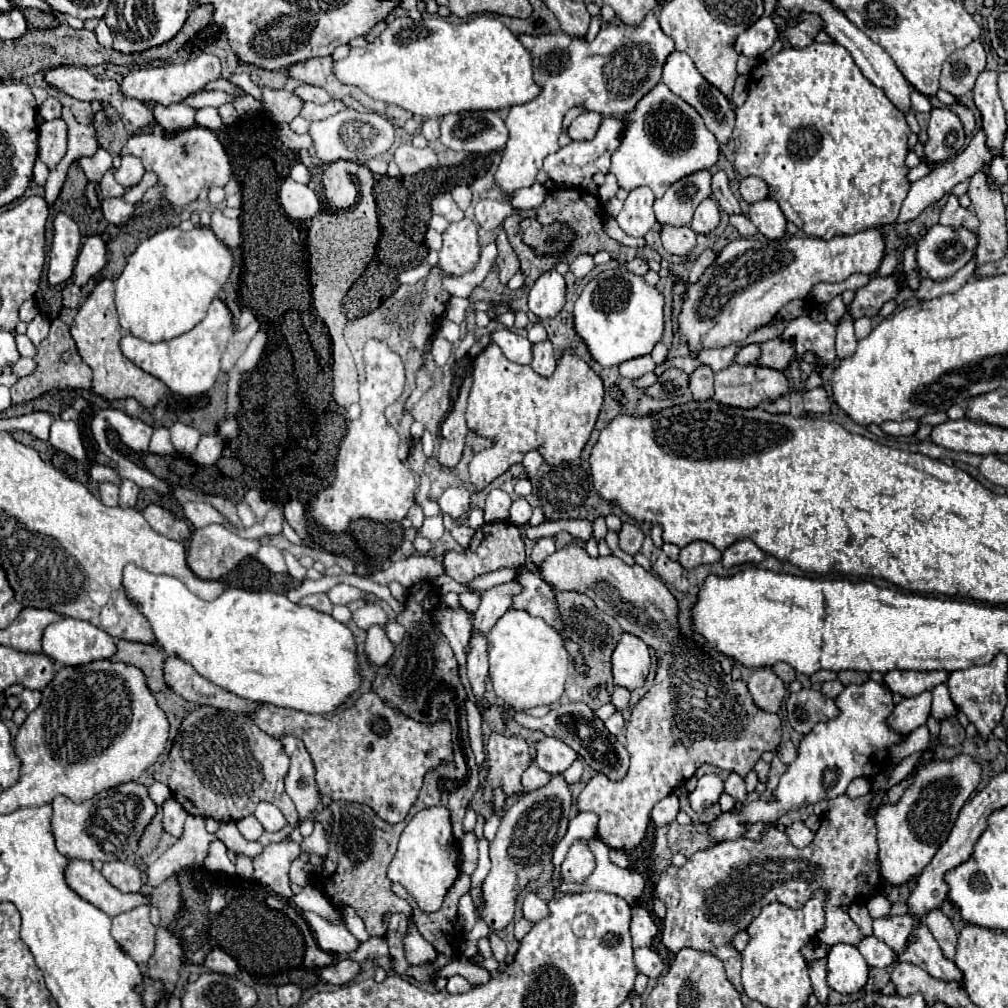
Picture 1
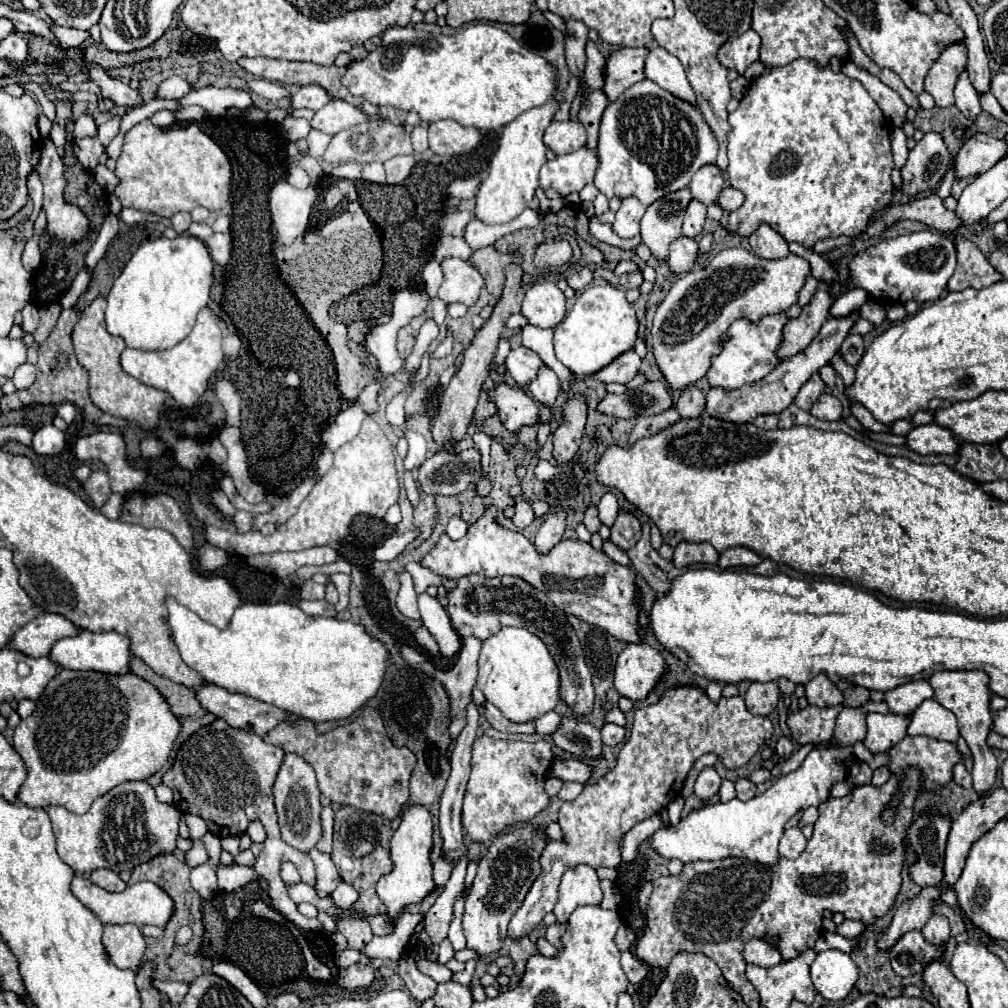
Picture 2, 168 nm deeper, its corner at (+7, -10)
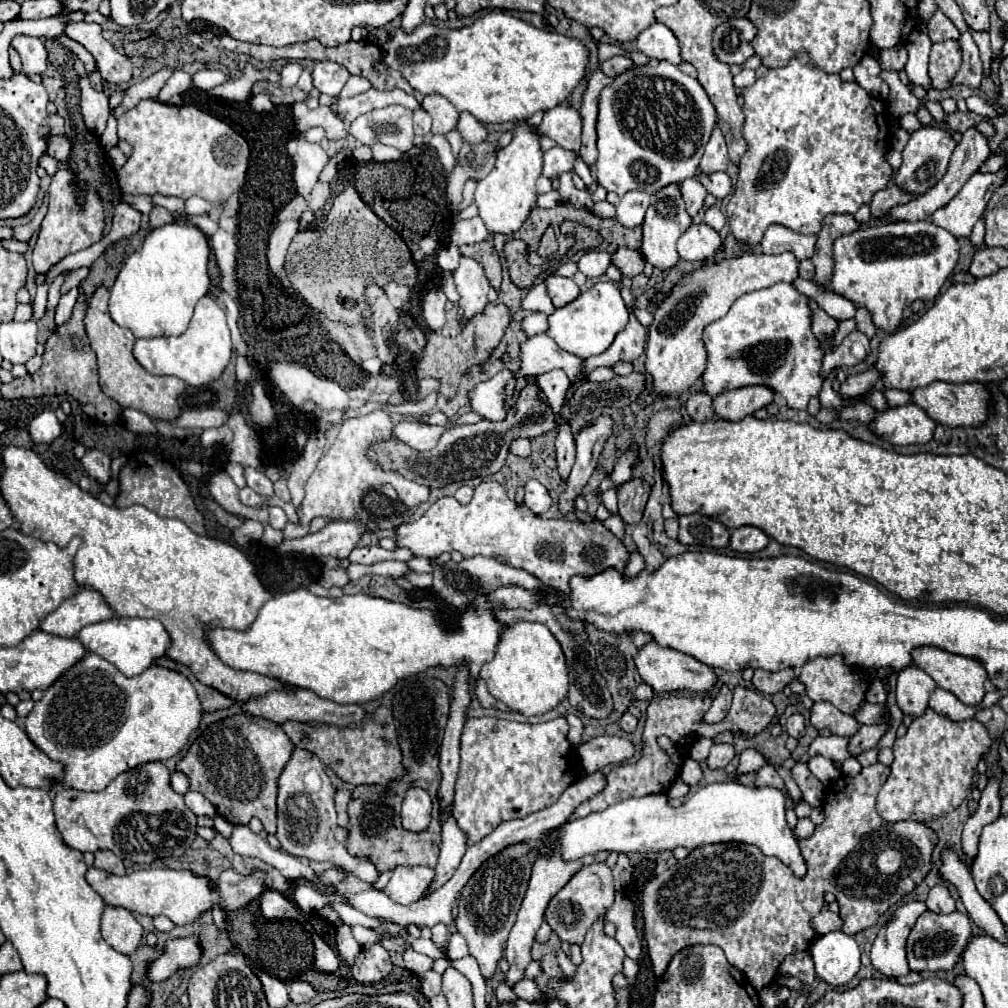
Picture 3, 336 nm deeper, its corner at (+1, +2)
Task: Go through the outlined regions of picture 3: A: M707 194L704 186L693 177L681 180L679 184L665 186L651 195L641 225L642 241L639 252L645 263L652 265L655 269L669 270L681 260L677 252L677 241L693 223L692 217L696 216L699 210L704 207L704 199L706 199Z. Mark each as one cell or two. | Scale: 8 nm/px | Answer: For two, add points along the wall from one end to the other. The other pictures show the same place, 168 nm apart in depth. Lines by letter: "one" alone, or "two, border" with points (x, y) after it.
A: two, border (679, 184), (678, 188), (685, 211), (691, 217)

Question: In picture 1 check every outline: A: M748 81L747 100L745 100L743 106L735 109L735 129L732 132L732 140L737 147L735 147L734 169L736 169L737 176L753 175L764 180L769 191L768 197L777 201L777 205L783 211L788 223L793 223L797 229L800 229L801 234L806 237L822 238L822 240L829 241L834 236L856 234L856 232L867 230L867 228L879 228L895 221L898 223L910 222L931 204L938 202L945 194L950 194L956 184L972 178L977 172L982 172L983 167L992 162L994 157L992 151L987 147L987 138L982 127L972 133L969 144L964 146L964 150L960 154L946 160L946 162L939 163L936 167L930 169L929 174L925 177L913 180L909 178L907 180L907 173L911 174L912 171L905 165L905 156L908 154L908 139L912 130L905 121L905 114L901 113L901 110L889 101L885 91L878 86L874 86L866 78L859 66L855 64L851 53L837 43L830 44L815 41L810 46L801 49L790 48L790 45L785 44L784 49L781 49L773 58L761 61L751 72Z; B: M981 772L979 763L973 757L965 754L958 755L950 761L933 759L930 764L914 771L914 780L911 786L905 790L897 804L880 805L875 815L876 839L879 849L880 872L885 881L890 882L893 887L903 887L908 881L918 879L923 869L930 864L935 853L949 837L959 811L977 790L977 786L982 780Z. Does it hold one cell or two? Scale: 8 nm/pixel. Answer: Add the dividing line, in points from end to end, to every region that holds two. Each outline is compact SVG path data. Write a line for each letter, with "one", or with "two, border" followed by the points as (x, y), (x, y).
A: two, border (911, 180), (900, 205), (896, 220)
B: one

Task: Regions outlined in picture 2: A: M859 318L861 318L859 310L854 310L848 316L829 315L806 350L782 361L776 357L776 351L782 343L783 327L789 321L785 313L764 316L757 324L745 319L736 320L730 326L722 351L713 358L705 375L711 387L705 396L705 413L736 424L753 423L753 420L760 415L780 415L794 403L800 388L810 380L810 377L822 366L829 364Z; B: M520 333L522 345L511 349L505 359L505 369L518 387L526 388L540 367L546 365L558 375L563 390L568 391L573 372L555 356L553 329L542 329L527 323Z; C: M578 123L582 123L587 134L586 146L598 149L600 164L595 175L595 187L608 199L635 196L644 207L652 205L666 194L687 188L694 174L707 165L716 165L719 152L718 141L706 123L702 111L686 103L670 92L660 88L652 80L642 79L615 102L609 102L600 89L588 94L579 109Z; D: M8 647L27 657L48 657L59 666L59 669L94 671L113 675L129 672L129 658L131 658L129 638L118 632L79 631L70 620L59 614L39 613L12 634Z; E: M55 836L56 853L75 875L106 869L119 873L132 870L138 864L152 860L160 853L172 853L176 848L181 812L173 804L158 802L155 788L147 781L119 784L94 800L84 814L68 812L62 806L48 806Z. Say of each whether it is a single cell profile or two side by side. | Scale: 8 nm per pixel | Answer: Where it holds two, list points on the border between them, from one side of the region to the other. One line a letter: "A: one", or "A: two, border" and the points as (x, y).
A: two, border (781, 361), (760, 379), (753, 382), (744, 383), (733, 389), (719, 386), (711, 387)
B: two, border (522, 345), (532, 350), (543, 364)
C: two, border (609, 103), (603, 109), (599, 121), (597, 148)
D: two, border (79, 633), (60, 637), (51, 646), (46, 654), (47, 656)
E: one

